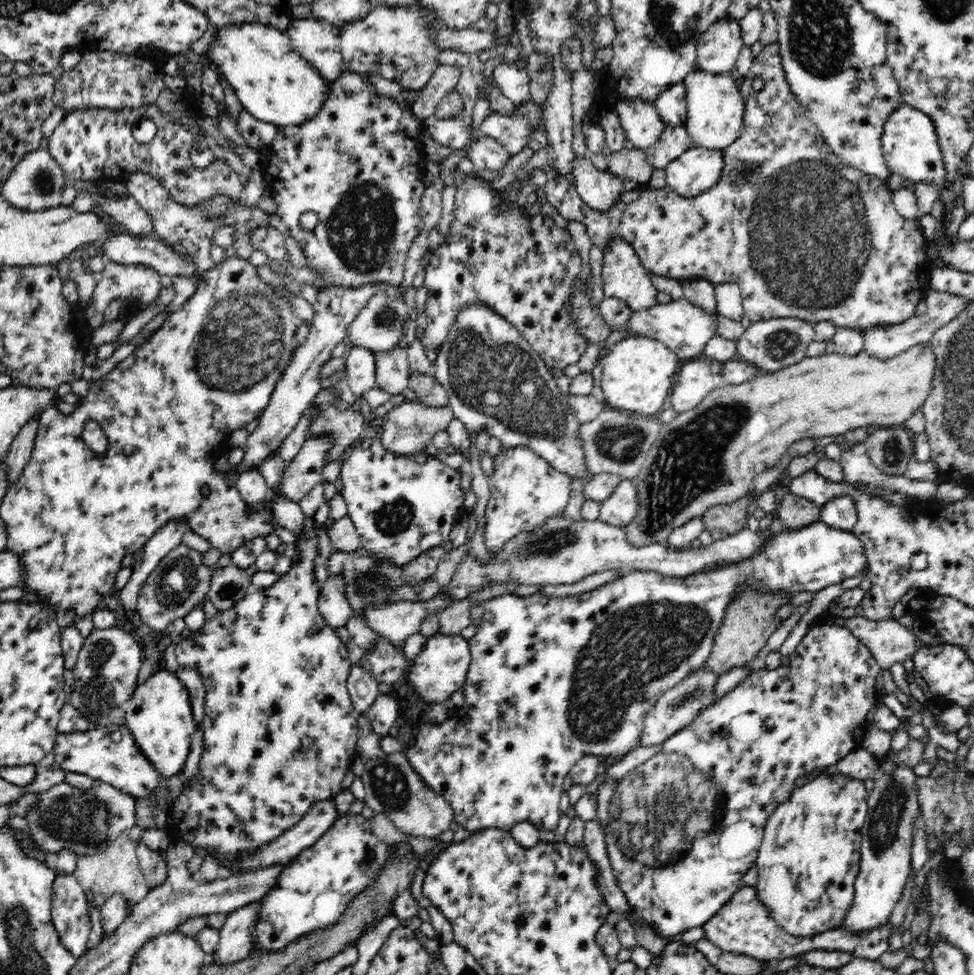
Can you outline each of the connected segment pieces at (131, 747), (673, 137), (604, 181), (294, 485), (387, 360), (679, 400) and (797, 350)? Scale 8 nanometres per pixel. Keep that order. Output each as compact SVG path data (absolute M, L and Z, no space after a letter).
M103 723L102 726L86 732L59 733L51 752L54 762L49 767L52 770L86 774L93 780L105 782L136 798L147 798L160 788L160 782L164 779L140 752L132 733L124 725Z
M666 126L656 145L646 149L645 154L654 169L665 170L673 160L693 146L685 126Z
M589 157L574 161L572 175L576 192L592 210L608 212L614 200L625 191L623 179L610 172L600 172Z
M308 435L297 453L285 468L279 489L284 498L300 502L316 484L323 482L322 469L326 466L332 439L322 435Z
M396 347L389 351L374 351L373 353L376 361L376 387L392 395L406 390L412 374L406 349Z
M697 357L685 363L678 374L678 382L673 384L670 406L683 413L694 408L710 391L715 389L715 374L707 360Z
M790 317L752 322L736 340L738 359L748 362L762 373L773 373L792 366L807 357L806 349L815 340L812 322Z

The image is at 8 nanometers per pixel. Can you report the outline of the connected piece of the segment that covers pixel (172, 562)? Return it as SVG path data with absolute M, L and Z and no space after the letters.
M184 543L173 548L148 575L137 599L137 616L150 632L164 632L177 618L185 618L198 604L206 600L215 566L202 563L202 552Z

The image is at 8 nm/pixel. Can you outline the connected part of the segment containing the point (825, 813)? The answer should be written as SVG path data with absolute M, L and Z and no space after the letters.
M839 772L832 775L818 773L806 784L795 787L788 800L778 804L766 822L755 861L759 876L754 887L760 902L787 933L806 937L841 928L846 911L853 905L868 797L862 780L854 780Z

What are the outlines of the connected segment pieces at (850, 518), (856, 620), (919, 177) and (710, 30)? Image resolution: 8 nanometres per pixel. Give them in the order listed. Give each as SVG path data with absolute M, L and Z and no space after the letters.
M840 495L821 506L821 520L832 528L851 531L857 521L858 509L848 495Z
M820 616L811 626L837 624L848 628L872 653L881 670L890 669L896 663L903 663L919 650L916 635L894 620L867 620L862 617L825 618Z
M902 103L898 110L889 116L884 123L884 133L881 139L883 155L891 173L899 175L903 180L912 183L928 180L936 184L938 190L945 195L946 165L942 163L942 149L938 145L938 134L934 122L924 112Z
M730 16L711 24L698 40L697 70L722 74L734 69L743 45L739 21Z

